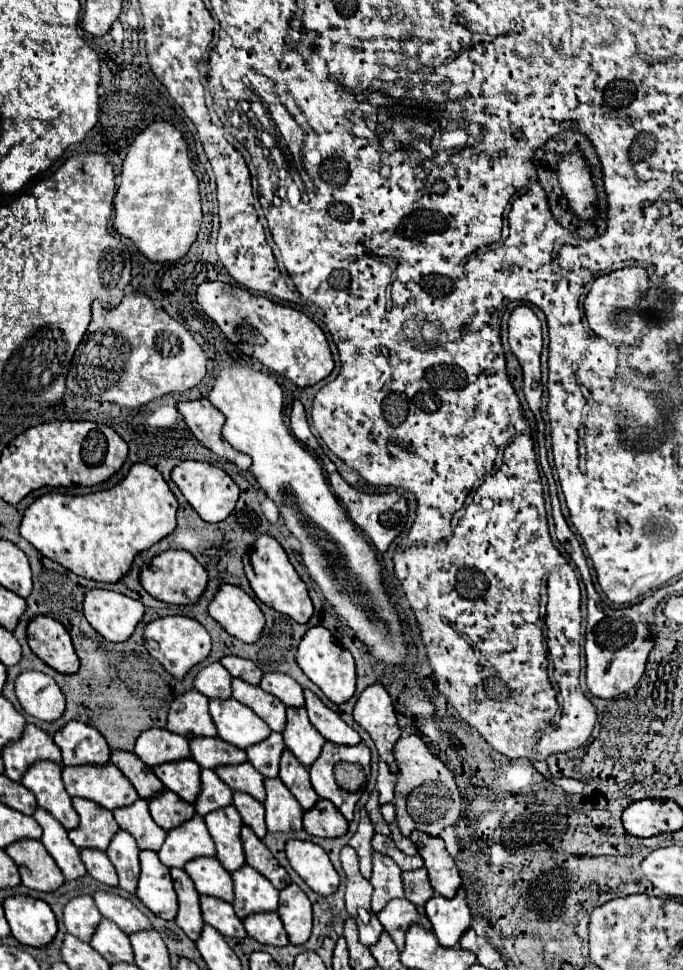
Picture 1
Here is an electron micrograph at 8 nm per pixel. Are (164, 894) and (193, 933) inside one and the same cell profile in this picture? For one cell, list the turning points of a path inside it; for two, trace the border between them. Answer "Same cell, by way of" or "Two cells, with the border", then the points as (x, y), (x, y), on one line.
Two cells, with the border (170, 869), (170, 875), (173, 879), (174, 889), (178, 896), (178, 910), (174, 921)

